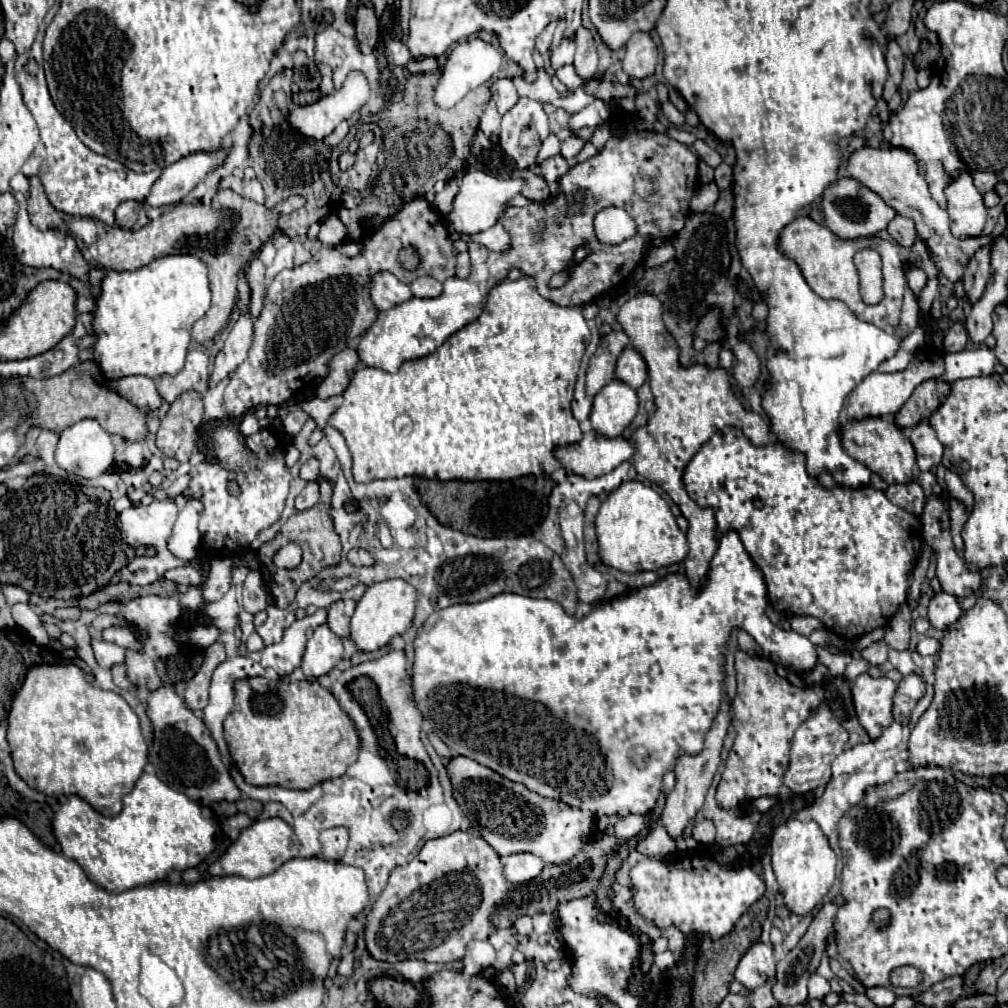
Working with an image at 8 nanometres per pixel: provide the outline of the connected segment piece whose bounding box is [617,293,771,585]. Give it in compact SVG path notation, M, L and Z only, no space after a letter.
M637 293L631 297L619 311L617 321L621 323L623 331L629 335L629 347L633 347L647 363L649 369L649 385L655 395L657 411L649 419L645 427L639 427L629 441L635 441L633 453L633 467L645 479L661 485L667 495L679 505L683 517L689 521L687 541L689 553L685 557L685 575L693 585L701 583L707 575L709 561L717 551L717 521L715 511L711 507L699 507L685 491L683 485L683 471L691 457L699 451L703 443L711 439L711 435L725 425L737 427L749 437L755 447L767 445L769 439L769 425L759 413L747 413L739 399L731 391L731 377L725 369L707 369L705 365L691 365L683 369L679 365L679 349L671 333L665 329L661 321L661 301L651 293Z

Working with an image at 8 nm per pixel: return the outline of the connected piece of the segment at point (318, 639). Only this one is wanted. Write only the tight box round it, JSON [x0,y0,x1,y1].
[301,625,343,679]

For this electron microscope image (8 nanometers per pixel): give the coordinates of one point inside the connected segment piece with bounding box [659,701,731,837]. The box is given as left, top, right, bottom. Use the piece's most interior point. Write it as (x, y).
(694, 773)

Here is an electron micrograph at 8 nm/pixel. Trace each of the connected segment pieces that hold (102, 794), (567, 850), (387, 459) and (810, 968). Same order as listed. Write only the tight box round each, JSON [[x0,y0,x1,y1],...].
[[7,663,147,817],[445,755,595,865],[329,277,591,483],[773,899,841,1007]]

